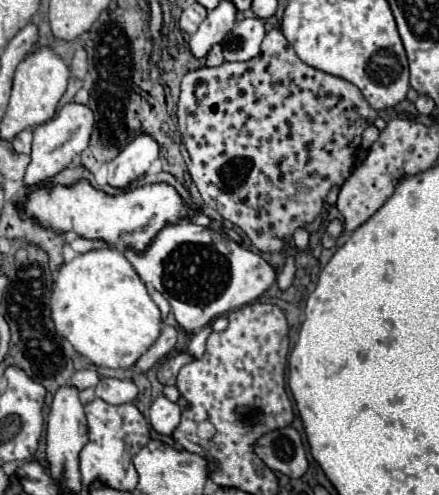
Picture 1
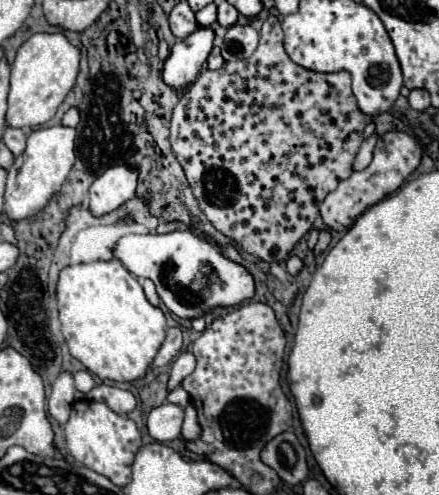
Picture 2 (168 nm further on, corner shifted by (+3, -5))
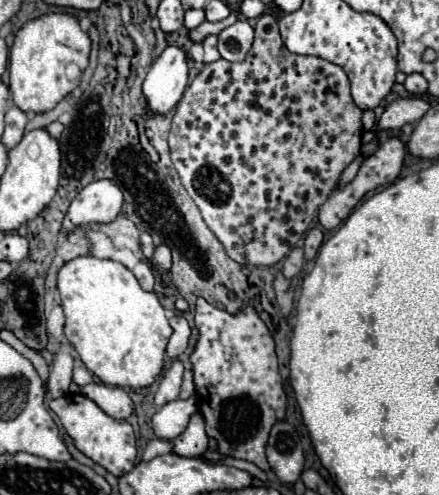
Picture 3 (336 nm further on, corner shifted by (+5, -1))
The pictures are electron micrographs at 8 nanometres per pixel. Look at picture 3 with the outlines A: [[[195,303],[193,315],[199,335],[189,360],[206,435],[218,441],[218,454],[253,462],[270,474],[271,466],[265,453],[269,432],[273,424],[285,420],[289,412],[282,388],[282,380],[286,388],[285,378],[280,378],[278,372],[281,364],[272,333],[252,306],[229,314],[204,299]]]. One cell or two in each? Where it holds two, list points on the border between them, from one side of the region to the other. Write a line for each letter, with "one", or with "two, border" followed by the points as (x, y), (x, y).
A: one

